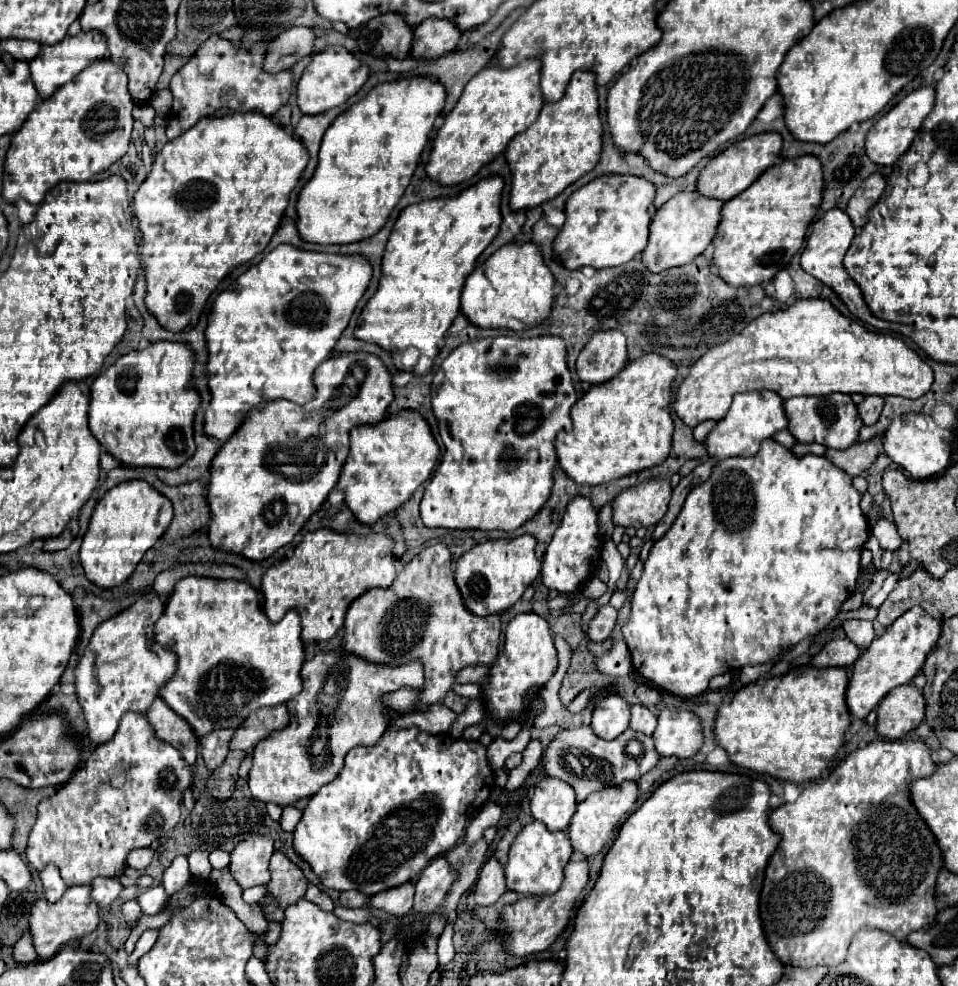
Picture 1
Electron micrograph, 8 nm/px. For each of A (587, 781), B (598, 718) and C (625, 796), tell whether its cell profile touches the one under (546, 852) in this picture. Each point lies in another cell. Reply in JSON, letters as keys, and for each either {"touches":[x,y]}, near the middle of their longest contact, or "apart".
{"A":"apart","B":"apart","C":{"touches":[570,842]}}

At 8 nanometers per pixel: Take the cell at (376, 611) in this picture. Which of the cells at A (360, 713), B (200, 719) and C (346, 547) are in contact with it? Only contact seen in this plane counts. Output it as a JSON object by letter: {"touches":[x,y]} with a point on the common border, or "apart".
{"A":{"touches":[392,665]},"B":"apart","C":{"touches":[365,592]}}

